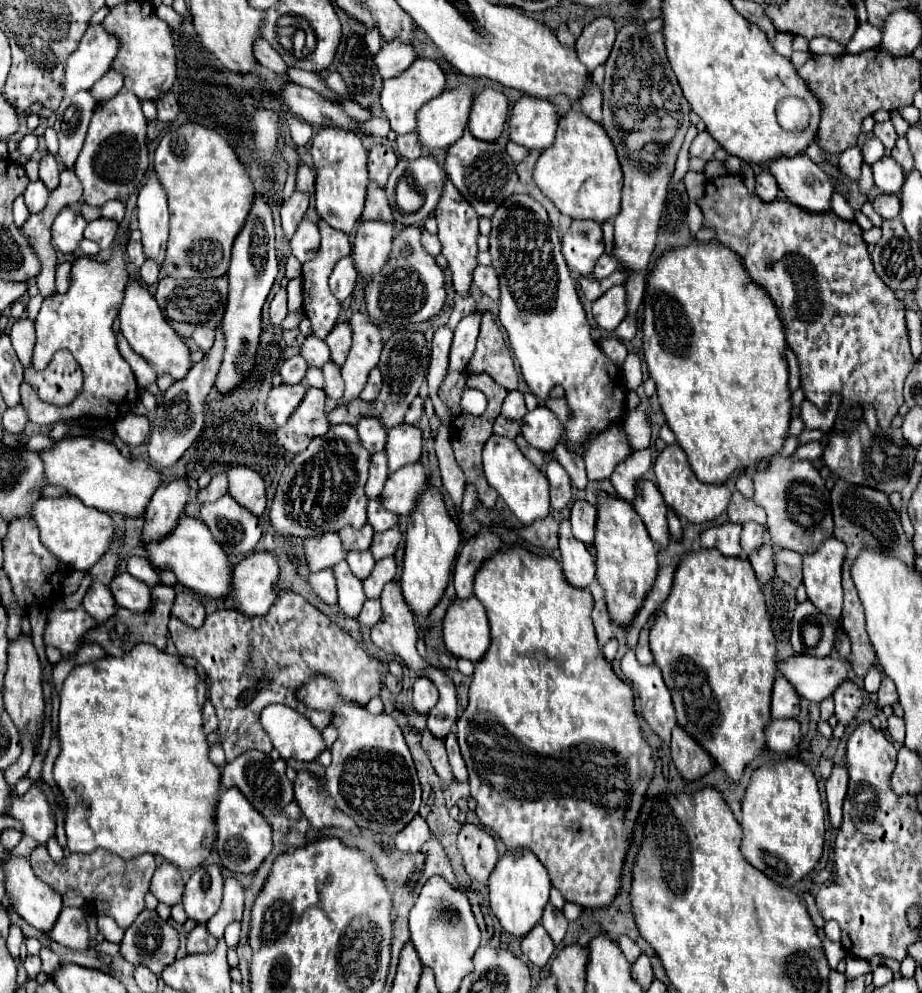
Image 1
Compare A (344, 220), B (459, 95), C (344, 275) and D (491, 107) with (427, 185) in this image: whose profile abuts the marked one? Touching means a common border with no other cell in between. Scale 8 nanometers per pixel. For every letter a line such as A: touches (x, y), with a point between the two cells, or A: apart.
A: apart
B: touches (430, 154)
C: apart
D: apart

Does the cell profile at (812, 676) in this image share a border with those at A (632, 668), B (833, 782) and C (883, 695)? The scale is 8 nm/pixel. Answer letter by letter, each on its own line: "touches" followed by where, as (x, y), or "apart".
A: apart
B: apart
C: apart

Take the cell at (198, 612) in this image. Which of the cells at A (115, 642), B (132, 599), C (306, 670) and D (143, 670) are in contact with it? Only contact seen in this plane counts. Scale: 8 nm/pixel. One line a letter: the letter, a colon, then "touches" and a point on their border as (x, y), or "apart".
A: touches (173, 604)
B: apart
C: touches (189, 624)
D: apart

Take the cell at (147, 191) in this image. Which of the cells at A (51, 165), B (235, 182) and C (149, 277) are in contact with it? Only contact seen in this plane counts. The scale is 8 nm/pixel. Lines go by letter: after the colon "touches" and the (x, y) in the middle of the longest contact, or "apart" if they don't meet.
A: apart
B: touches (167, 209)
C: touches (153, 259)

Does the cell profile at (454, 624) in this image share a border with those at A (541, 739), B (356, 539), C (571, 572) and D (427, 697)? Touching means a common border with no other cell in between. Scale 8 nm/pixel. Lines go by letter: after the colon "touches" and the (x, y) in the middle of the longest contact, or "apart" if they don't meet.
A: touches (488, 626)
B: apart
C: apart
D: apart

